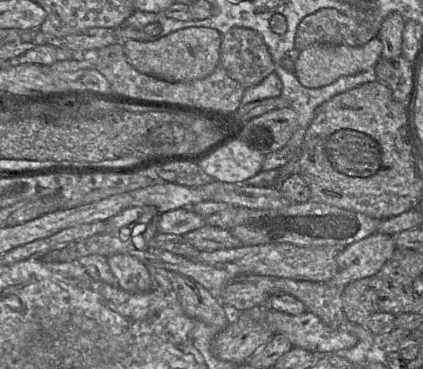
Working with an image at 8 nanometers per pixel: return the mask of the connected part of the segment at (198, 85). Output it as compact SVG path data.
M117 42L98 50L78 53L77 55L91 61L95 69L109 81L113 92L121 94L125 98L177 105L218 117L227 113L234 113L240 107L241 99L246 90L241 84L232 79L221 65L218 65L205 78L186 82L172 83L142 74L127 61L122 42Z

